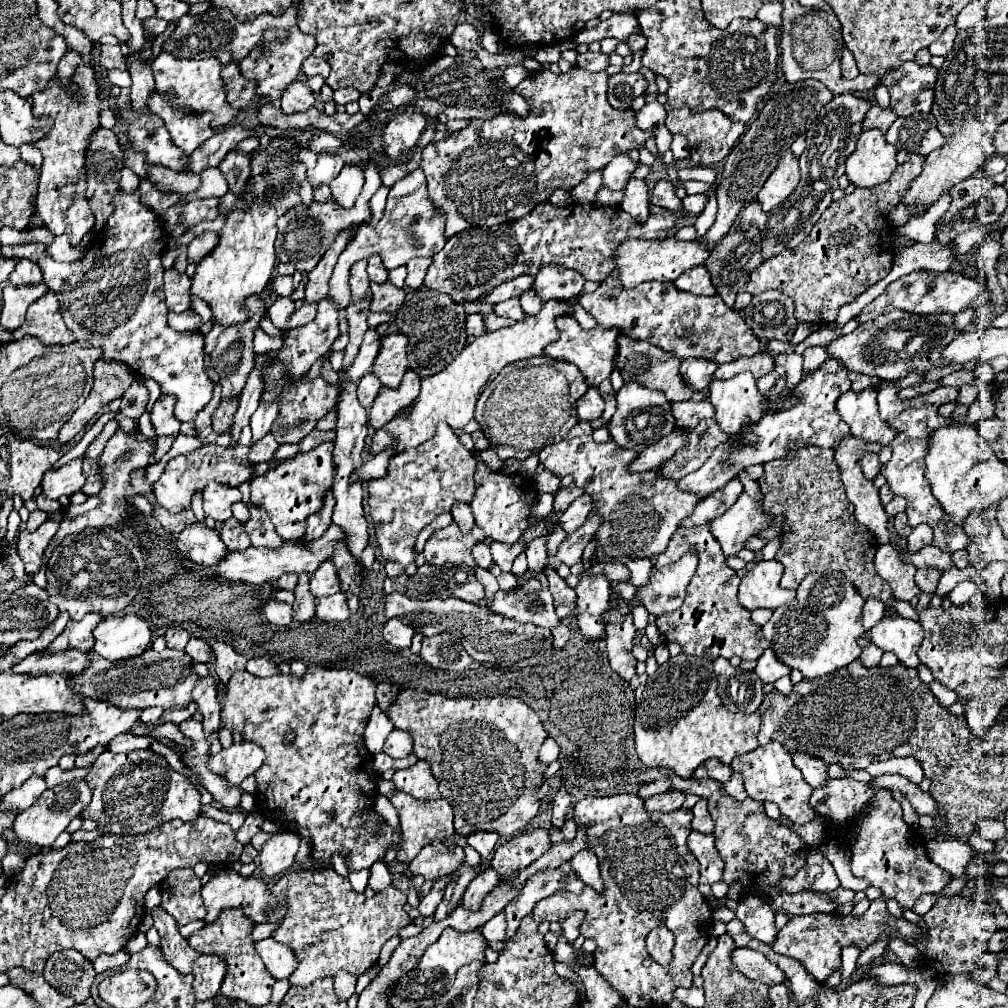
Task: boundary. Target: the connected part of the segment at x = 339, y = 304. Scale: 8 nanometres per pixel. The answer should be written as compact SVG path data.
M418 167L390 189L388 201L386 201L386 211L384 211L384 217L380 219L380 223L376 227L370 227L368 223L364 223L358 229L358 233L354 235L354 239L350 241L350 245L342 251L338 265L334 267L334 273L330 279L328 299L336 305L338 311L344 311L348 307L348 303L350 303L350 285L348 285L350 267L358 259L368 259L374 253L388 251L388 269L394 269L394 267L406 265L408 259L412 259L412 257L436 255L448 241L448 237L444 235L444 225L446 225L446 221L442 217L442 211L438 211L438 207L434 207L434 203L428 197L426 175Z

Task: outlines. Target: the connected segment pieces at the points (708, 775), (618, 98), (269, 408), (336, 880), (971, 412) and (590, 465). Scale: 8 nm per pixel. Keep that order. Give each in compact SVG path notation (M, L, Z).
M710 759L710 761L704 761L704 763L696 769L694 779L714 779L714 781L718 781L718 783L726 783L726 781L730 779L730 775L732 775L732 769L730 769L728 765L722 765L720 761Z
M618 73L608 79L608 103L616 109L630 109L632 101L644 95L648 81L642 73Z
M274 401L274 405L260 405L250 421L250 429L252 429L252 441L256 443L258 439L262 439L264 435L270 433L270 427L274 423L278 415L278 403Z
M334 867L290 869L272 885L272 893L286 893L288 913L282 919L274 939L294 949L300 959L298 969L290 975L290 983L306 987L318 977L334 977L340 969L362 975L380 955L382 945L398 935L398 931L412 923L404 911L408 895L390 885L372 899L352 889L350 881L334 871Z
M982 387L976 395L976 401L970 405L968 409L968 417L966 417L966 423L980 423L988 417L994 417L996 415L996 397L994 397L994 391L990 391L988 387Z
M578 421L574 429L560 441L538 453L540 463L558 477L572 475L574 483L594 497L594 513L602 513L602 529L594 535L598 541L596 559L630 557L652 559L666 551L682 517L698 503L692 493L682 493L674 481L666 481L654 471L630 473L628 465L636 453L618 447L614 441L596 443L588 421Z

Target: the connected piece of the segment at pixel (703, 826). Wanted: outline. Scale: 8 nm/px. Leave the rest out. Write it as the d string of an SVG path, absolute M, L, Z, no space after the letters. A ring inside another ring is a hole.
M700 799L696 805L694 805L694 809L692 809L692 813L694 813L694 821L692 821L692 829L694 831L698 831L698 833L712 833L714 831L714 821L712 821L712 817L710 817L710 813L708 813L708 809L706 809L708 805L706 805L706 799Z

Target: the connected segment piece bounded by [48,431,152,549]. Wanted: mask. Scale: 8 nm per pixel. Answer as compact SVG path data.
M124 431L114 433L114 437L108 439L106 449L104 449L104 453L102 453L102 477L104 477L104 487L102 487L102 491L100 491L100 499L102 499L100 507L96 507L96 509L90 511L90 513L84 513L84 515L76 517L74 521L62 519L60 529L58 529L58 535L52 539L52 543L50 543L48 549L54 549L56 543L62 541L66 535L70 535L70 533L74 533L74 531L82 531L82 529L88 527L88 525L92 525L92 527L100 527L100 525L102 525L102 527L104 527L104 525L126 525L126 519L124 519L124 517L126 517L128 511L132 511L132 507L126 505L126 501L124 501L124 497L126 497L128 493L132 493L132 487L130 487L130 473L132 473L134 469L138 469L138 467L146 467L150 453L152 453L152 445L150 445L148 441L138 441L138 439L130 437L130 435L126 435Z

